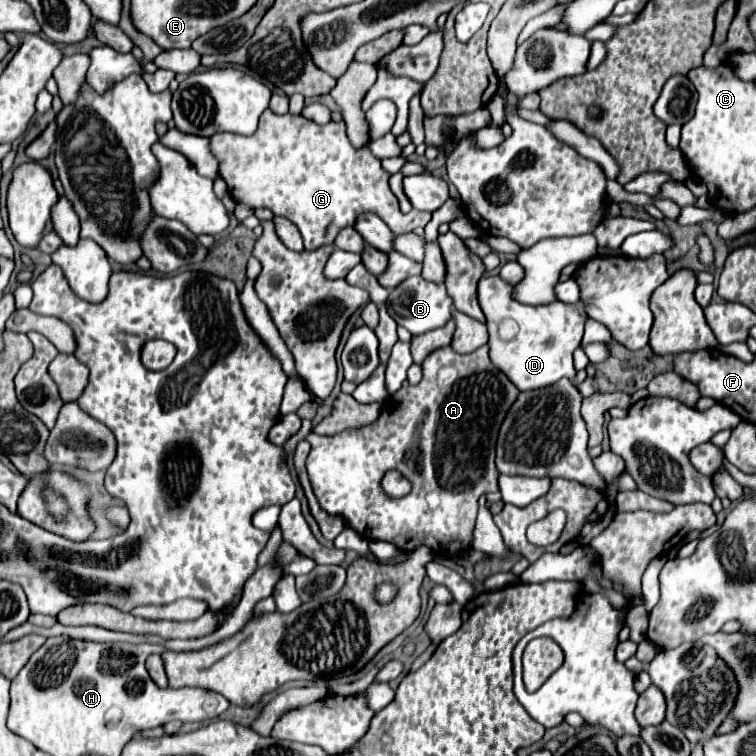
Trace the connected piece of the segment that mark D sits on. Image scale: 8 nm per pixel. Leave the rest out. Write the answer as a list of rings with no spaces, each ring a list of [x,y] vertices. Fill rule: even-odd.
[[[482,276],[478,282],[478,300],[486,316],[486,326],[490,332],[490,360],[500,368],[520,392],[546,388],[556,384],[560,378],[572,380],[576,376],[572,354],[580,346],[586,324],[584,302],[576,304],[552,302],[544,306],[526,306],[516,302],[512,296],[512,284],[506,284],[500,276]]]

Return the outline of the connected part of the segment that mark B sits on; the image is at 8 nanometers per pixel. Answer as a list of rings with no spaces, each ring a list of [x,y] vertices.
[[[412,276],[390,292],[388,312],[398,326],[404,326],[410,334],[418,336],[444,326],[452,318],[452,298],[448,296],[444,284],[428,282],[422,276]]]

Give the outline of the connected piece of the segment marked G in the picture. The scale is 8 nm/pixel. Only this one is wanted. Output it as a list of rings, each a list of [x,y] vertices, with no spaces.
[[[266,110],[260,116],[258,130],[252,136],[236,136],[222,132],[212,136],[210,142],[212,142],[212,152],[220,160],[220,176],[226,180],[232,198],[236,202],[248,204],[250,208],[268,208],[276,216],[288,218],[300,230],[306,250],[316,250],[324,244],[334,244],[338,232],[346,226],[354,226],[358,216],[366,212],[380,216],[394,234],[406,234],[418,226],[424,228],[430,220],[430,214],[418,210],[412,210],[408,214],[400,212],[398,198],[392,194],[388,186],[390,174],[382,170],[380,160],[374,158],[366,148],[360,150],[352,148],[346,136],[344,122],[330,122],[318,126],[302,116],[294,114],[278,116],[272,110]]]

